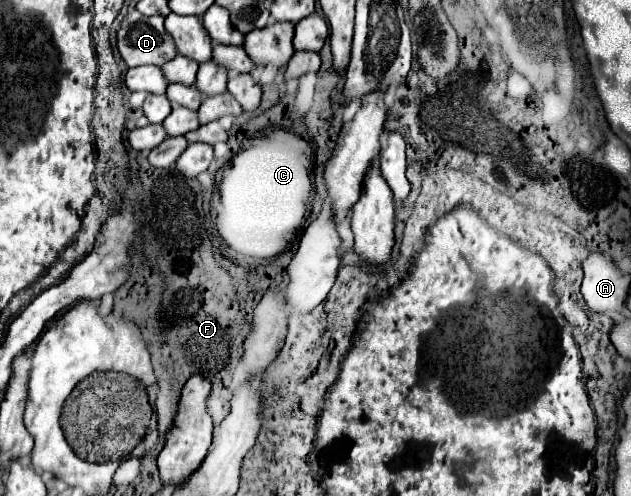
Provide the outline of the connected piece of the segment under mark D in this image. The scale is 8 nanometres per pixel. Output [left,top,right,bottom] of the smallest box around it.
[117,16,177,68]

